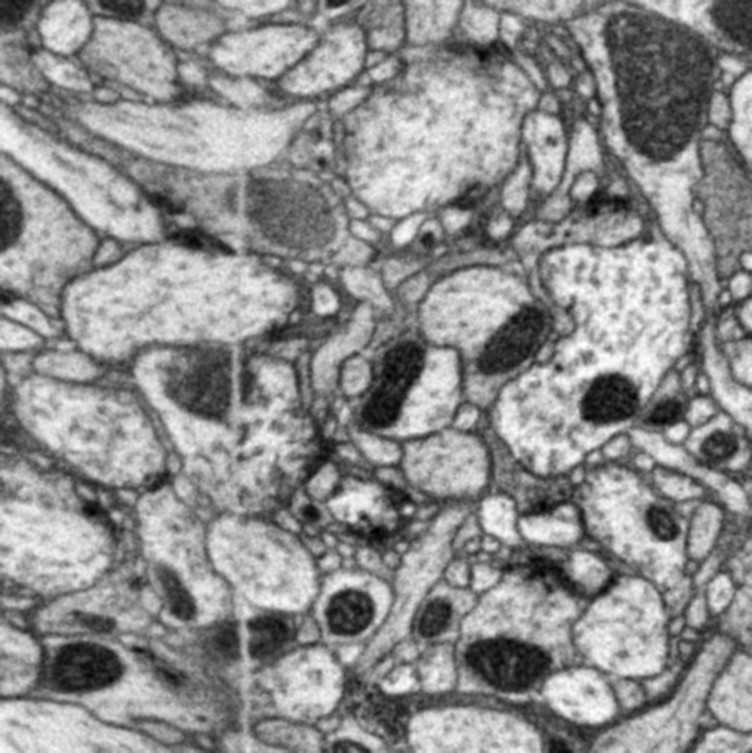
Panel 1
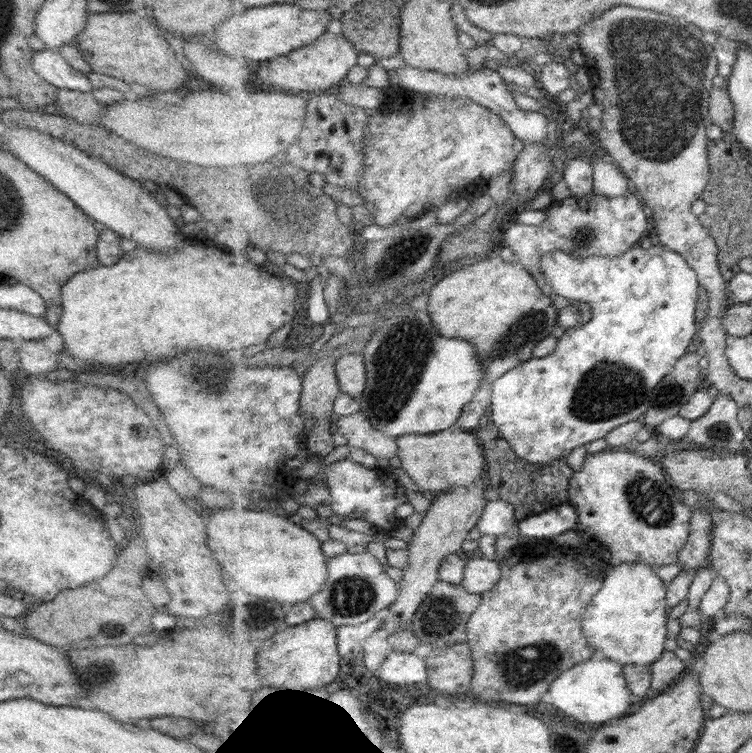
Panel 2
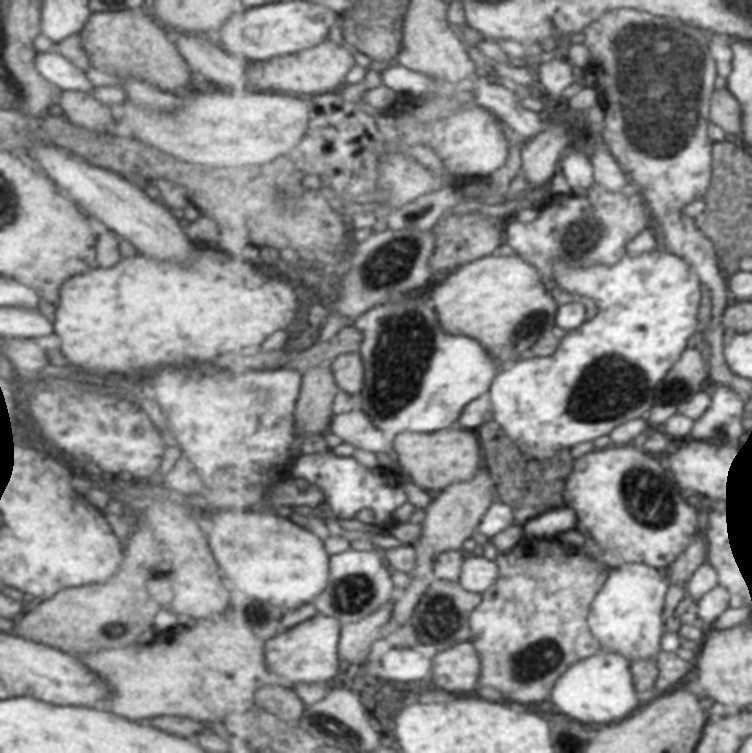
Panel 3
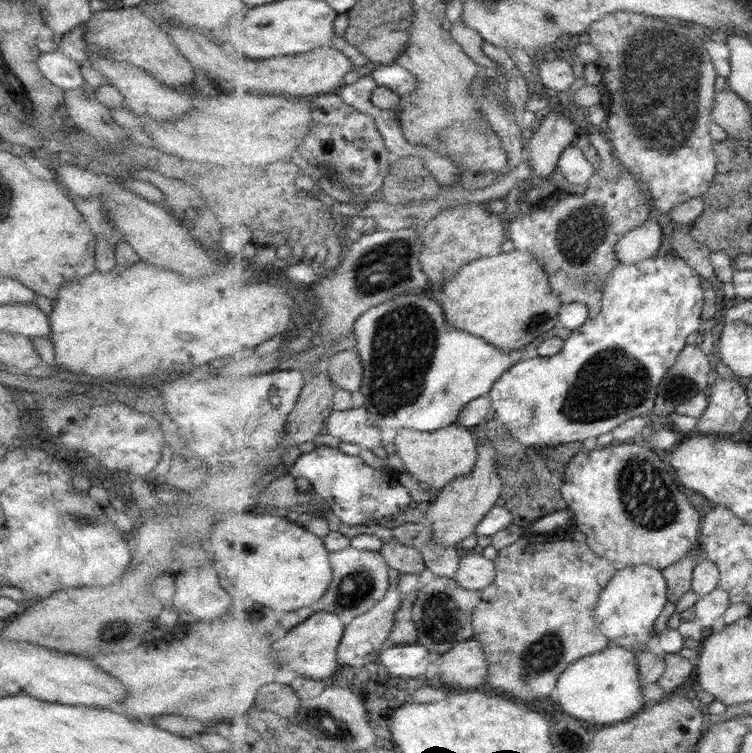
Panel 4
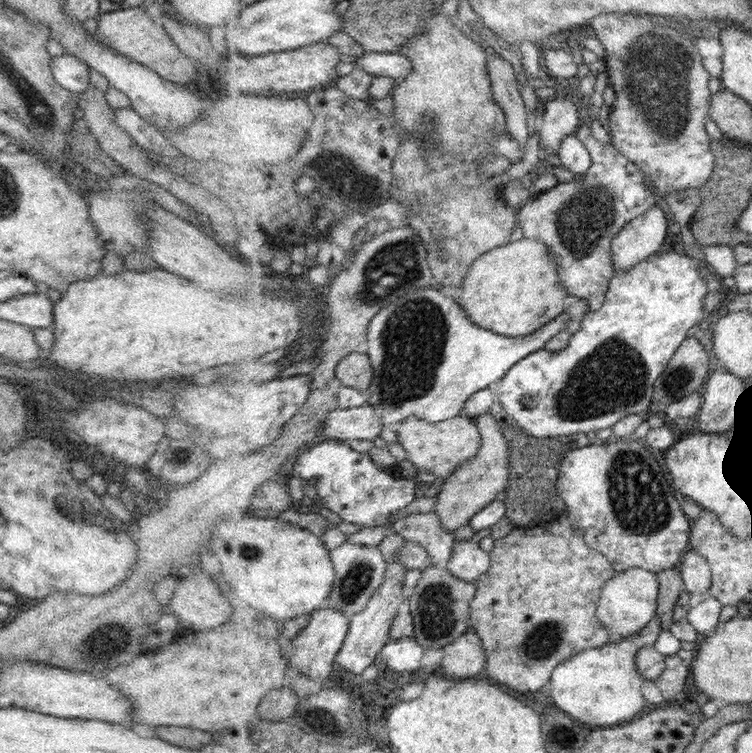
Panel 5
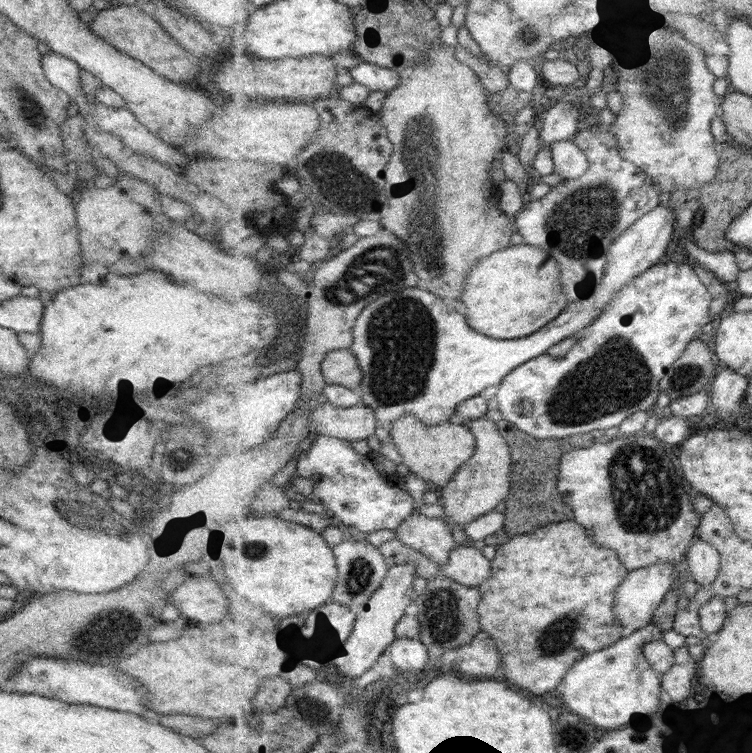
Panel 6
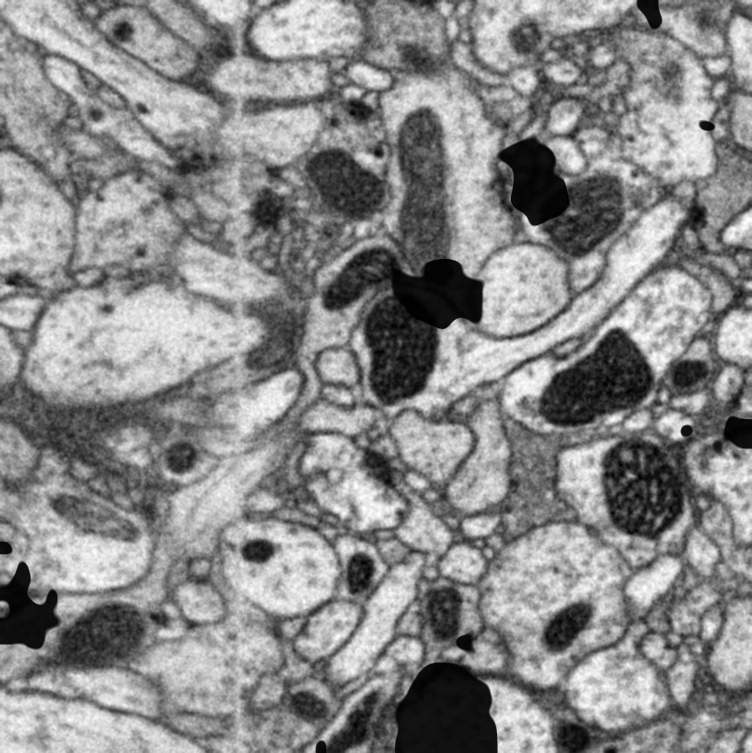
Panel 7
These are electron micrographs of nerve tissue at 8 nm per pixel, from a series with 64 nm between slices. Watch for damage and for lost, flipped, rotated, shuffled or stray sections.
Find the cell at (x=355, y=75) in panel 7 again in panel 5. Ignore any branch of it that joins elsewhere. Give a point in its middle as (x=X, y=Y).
(x=393, y=65)

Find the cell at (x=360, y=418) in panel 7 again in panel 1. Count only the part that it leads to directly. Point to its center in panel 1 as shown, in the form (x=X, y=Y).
(x=382, y=452)

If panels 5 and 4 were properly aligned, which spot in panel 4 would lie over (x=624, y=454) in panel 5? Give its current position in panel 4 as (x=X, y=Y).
(x=630, y=453)

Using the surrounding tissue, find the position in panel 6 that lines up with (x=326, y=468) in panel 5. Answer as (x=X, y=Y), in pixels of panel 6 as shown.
(x=326, y=469)

